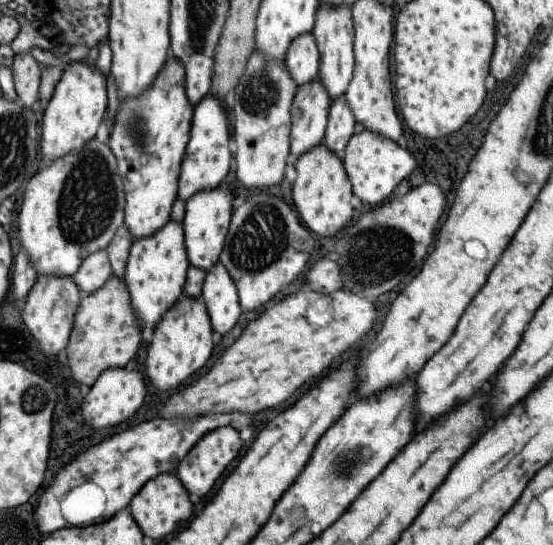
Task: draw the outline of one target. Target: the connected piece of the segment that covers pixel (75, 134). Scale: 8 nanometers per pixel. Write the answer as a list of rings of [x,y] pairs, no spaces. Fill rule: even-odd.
[[[72,61],[62,68],[60,78],[55,84],[48,104],[43,111],[40,136],[40,152],[54,160],[58,154],[68,154],[83,147],[83,142],[94,139],[96,128],[100,124],[100,118],[106,109],[106,76],[97,69],[86,65],[81,61]]]

